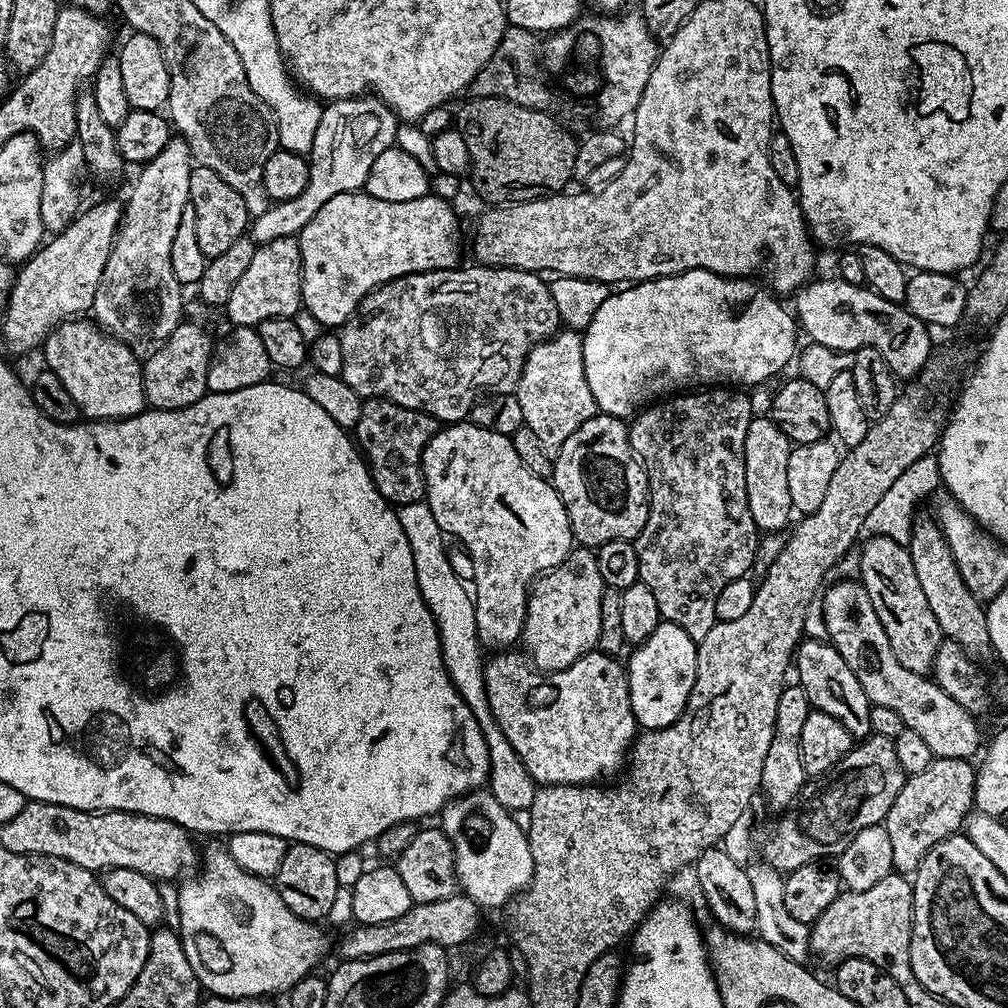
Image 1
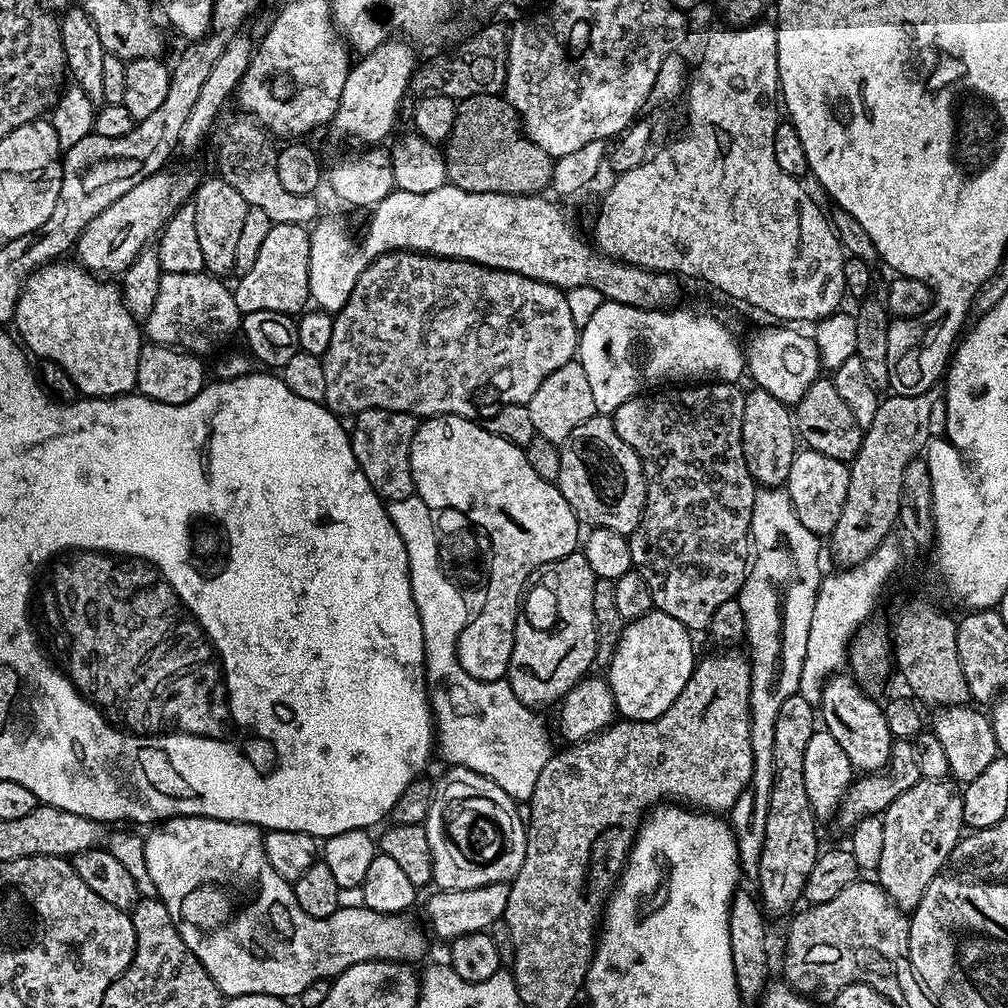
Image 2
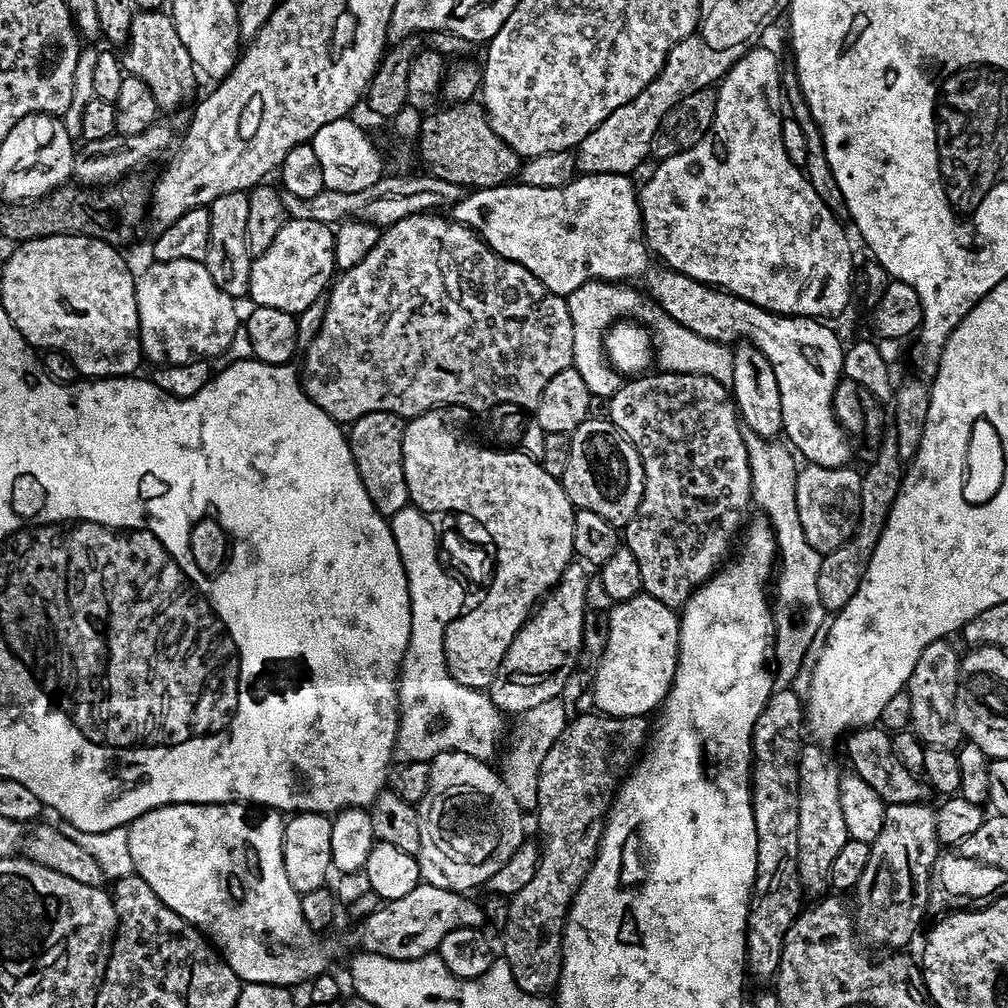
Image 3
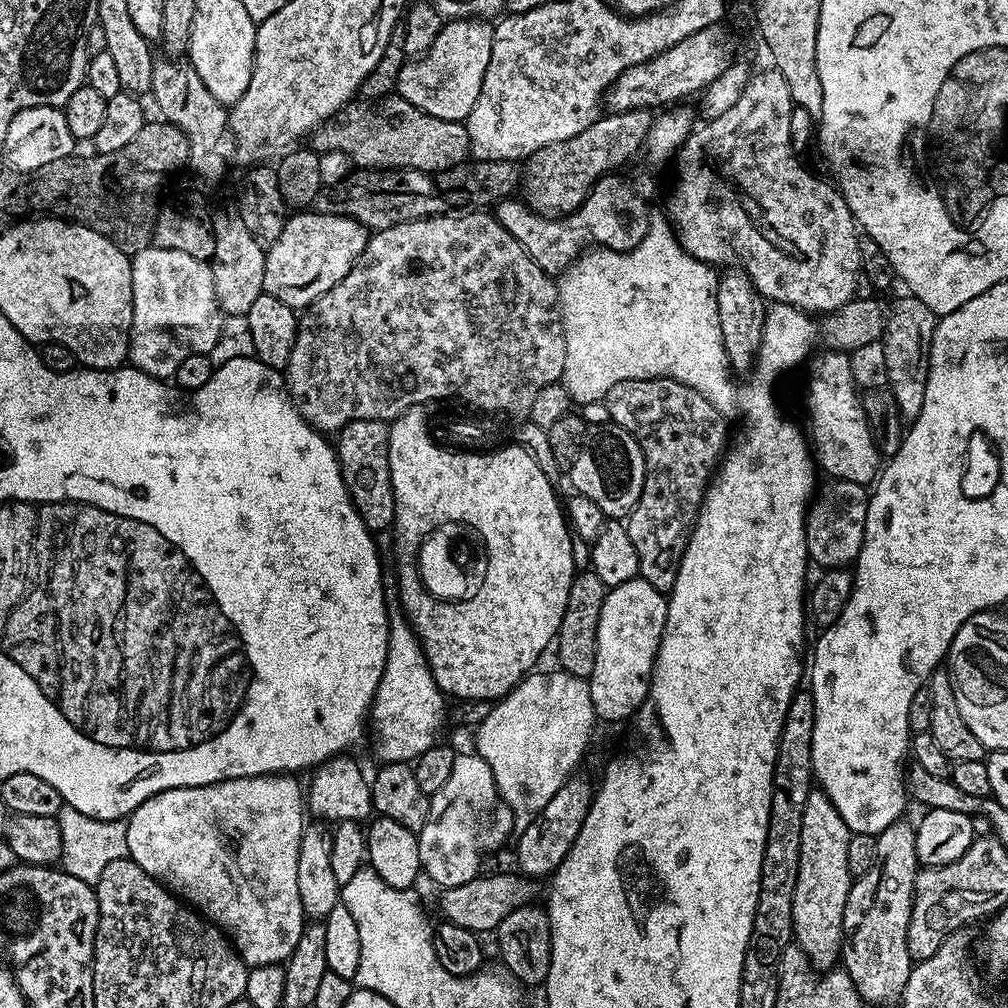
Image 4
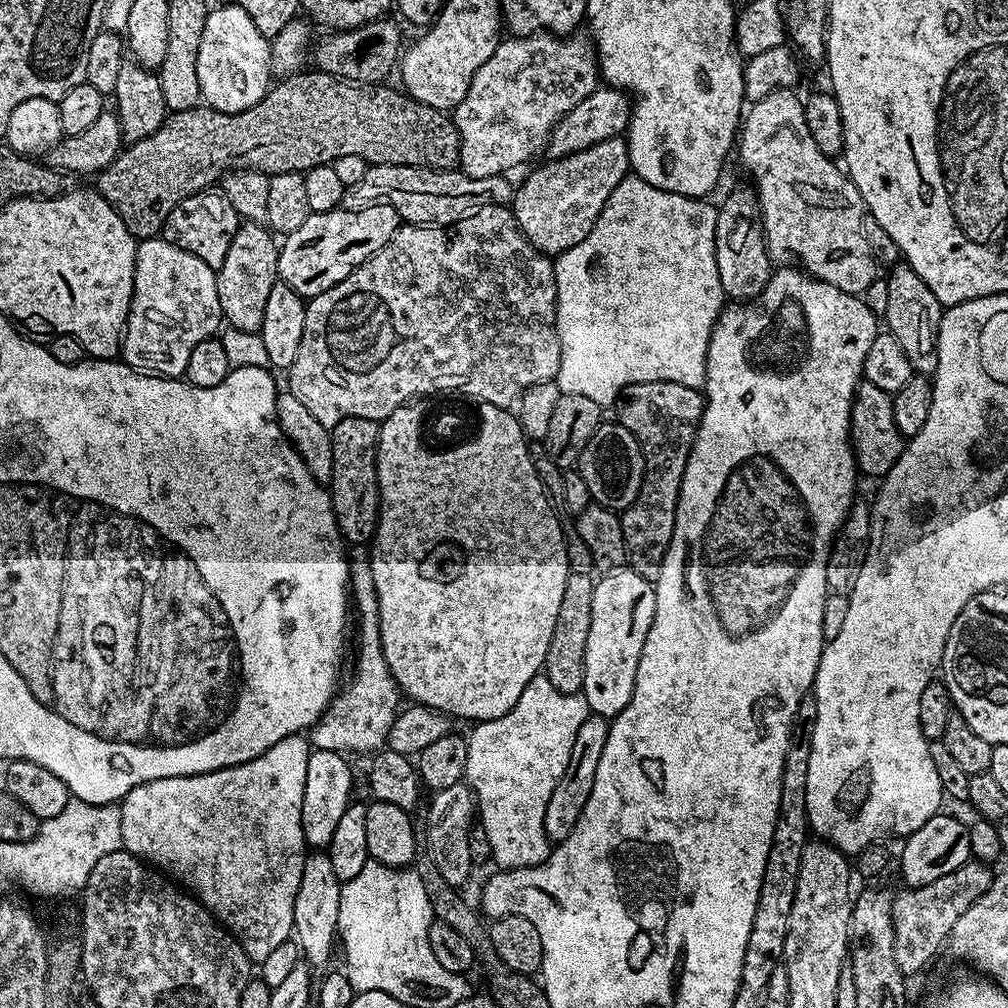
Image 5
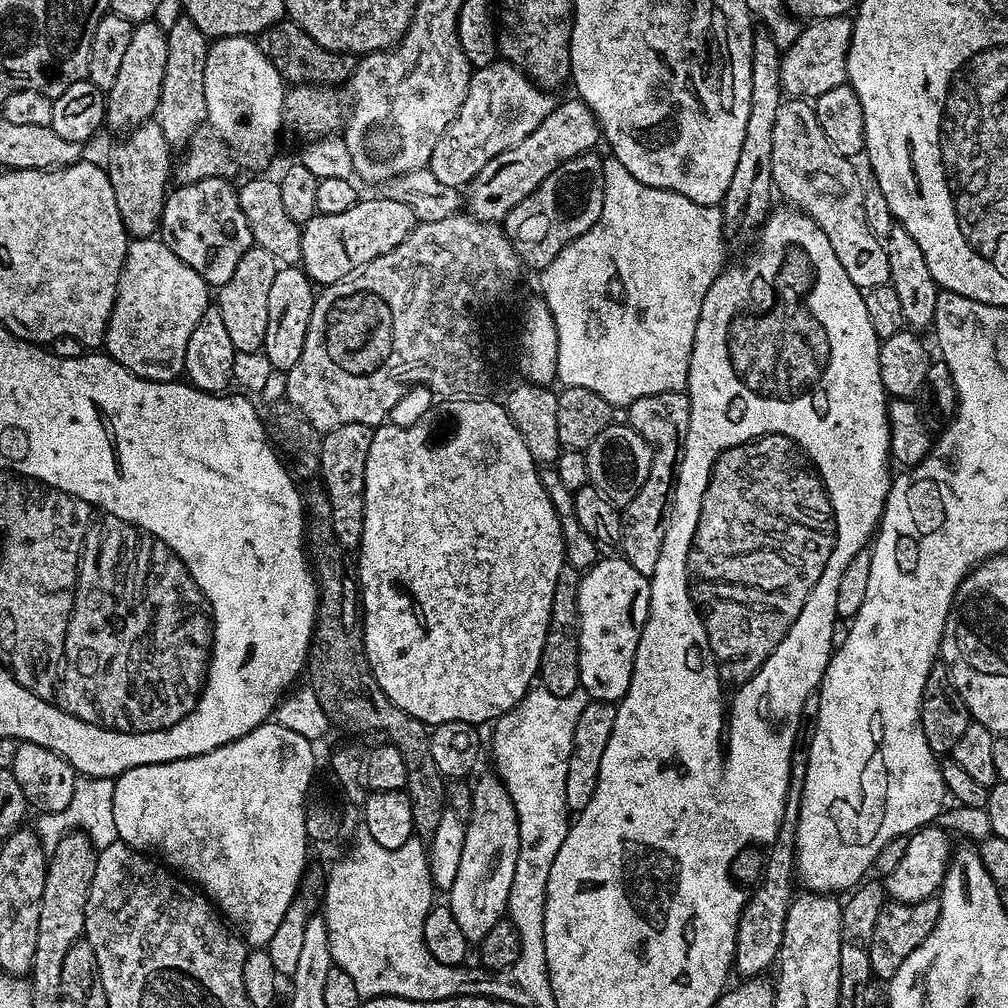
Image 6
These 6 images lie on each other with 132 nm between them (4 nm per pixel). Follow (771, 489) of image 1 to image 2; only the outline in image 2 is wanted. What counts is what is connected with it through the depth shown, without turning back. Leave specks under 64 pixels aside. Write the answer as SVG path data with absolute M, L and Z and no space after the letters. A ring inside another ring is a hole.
M753 387L751 391L752 393L749 391L744 397L744 409L742 410L742 446L744 447L746 466L757 485L779 489L781 486L787 485L790 466L798 451L798 433L794 416L789 405L783 404L781 400L774 398L766 390Z

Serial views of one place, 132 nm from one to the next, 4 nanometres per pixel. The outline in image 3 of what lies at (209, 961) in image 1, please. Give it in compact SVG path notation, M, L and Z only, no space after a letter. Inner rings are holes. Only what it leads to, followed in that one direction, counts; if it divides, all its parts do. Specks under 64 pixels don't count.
M167 804L161 808L150 810L132 821L128 828L130 838L130 858L135 875L144 879L146 886L162 898L174 914L178 914L186 922L190 922L197 930L203 932L205 937L218 949L224 961L234 970L234 974L244 984L262 983L275 984L278 987L287 988L303 985L311 982L315 976L325 975L329 971L328 963L332 960L332 948L320 941L321 937L312 931L312 928L302 918L302 906L300 905L301 893L296 892L290 886L290 878L286 878L286 862L282 862L282 842L284 841L285 817L275 810L265 810L260 806L246 804ZM422 882L414 886L410 894L381 903L361 919L364 921L356 928L359 947L366 952L399 960L431 956L439 949L442 938L446 938L450 930L480 928L483 925L484 912L470 897L462 892Z

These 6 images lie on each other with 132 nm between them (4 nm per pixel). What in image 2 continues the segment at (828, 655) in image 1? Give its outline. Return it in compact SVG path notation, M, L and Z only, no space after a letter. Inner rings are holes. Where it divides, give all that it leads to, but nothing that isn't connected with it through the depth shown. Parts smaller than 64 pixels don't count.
M831 675L825 681L818 707L819 719L822 724L824 720L823 727L832 735L834 742L842 746L842 751L846 753L846 758L850 758L857 773L879 772L888 766L894 739L884 717L884 709L859 688L861 685L851 675L844 675Z

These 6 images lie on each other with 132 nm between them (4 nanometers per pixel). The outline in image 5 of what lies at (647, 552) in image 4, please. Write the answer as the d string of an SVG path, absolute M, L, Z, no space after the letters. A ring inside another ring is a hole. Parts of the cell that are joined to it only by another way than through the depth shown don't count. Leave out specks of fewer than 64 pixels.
M638 382L624 388L614 405L614 411L620 415L617 416L618 423L630 430L630 434L634 434L644 456L642 486L632 505L619 513L622 538L628 551L628 564L642 578L654 582L662 570L662 562L666 558L666 550L674 534L682 474L686 470L692 444L696 441L696 432L700 429L700 419L704 413L704 393L699 388L678 386L678 382Z

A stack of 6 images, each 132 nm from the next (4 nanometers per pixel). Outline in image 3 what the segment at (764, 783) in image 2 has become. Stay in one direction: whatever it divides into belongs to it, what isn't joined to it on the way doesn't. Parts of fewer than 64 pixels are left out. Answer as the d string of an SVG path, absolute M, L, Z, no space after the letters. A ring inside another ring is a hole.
M745 431L746 454L750 462L752 479L752 499L755 507L760 507L763 519L768 521L776 536L776 554L778 567L774 572L776 592L771 597L772 621L776 635L774 649L774 672L781 685L788 686L800 672L812 643L819 641L826 624L826 613L822 598L818 594L818 566L822 553L814 550L806 542L806 533L802 531L802 522L798 519L796 501L797 457L787 443L776 438L765 438Z

